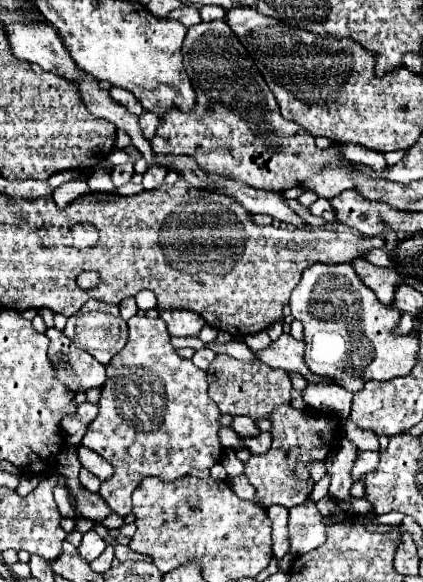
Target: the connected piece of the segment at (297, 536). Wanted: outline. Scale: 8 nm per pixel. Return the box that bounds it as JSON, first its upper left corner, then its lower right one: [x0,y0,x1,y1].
[289,500,326,557]

